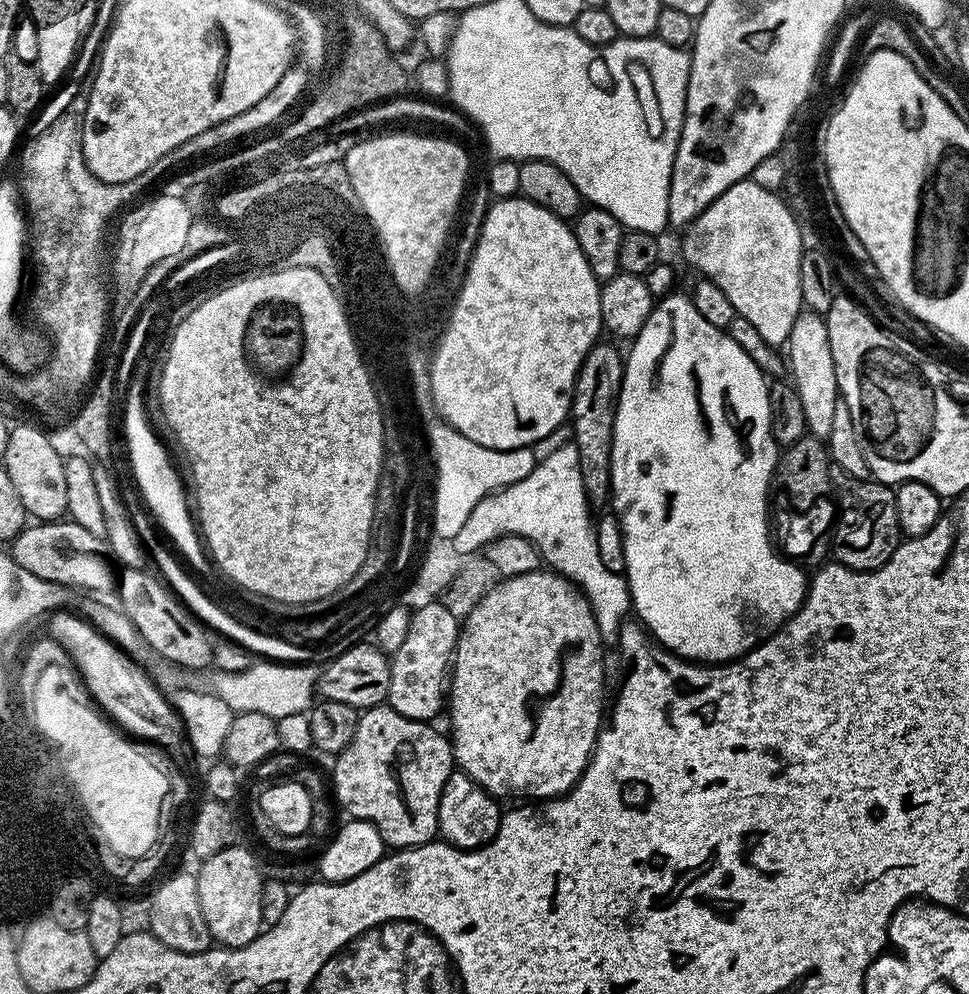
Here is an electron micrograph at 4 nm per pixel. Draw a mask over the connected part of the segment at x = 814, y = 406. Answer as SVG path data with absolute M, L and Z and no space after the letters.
M804 310L798 318L794 318L794 326L790 326L786 345L786 368L790 373L791 383L795 384L798 390L798 398L802 398L802 410L806 413L808 432L826 438L833 425L838 389L834 374L834 354L830 354L828 321L821 313Z

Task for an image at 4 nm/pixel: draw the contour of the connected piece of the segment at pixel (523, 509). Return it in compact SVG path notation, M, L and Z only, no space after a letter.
M571 442L537 463L535 470L522 478L522 482L514 482L509 488L482 498L482 502L470 510L470 518L466 518L462 530L454 534L452 545L458 554L471 556L505 533L528 539L536 545L543 563L551 571L560 573L583 592L594 610L600 635L605 641L612 642L619 637L620 627L633 611L632 595L627 579L602 562L602 554L598 554L594 516L591 515L582 474L579 473L578 450Z

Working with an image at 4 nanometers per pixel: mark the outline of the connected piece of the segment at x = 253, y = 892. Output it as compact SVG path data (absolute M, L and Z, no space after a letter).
M224 848L218 854L203 861L200 872L195 873L198 886L198 902L202 906L202 918L210 930L213 941L225 948L244 948L262 931L260 919L260 885L257 857L252 857L244 848Z

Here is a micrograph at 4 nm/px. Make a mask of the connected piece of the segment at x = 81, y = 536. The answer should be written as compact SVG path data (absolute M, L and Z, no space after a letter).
M70 518L29 523L10 542L12 558L31 574L50 584L81 584L84 588L93 588L91 591L96 594L114 584L111 566L99 556L105 548L101 537L90 534L90 530L78 526Z

